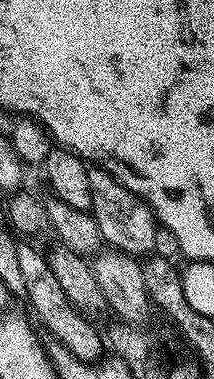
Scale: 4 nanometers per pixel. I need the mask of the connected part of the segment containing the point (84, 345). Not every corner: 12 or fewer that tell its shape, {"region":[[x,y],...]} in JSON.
{"region":[[16,256],[37,324],[76,359],[97,362],[103,334],[64,295],[49,260]]}

